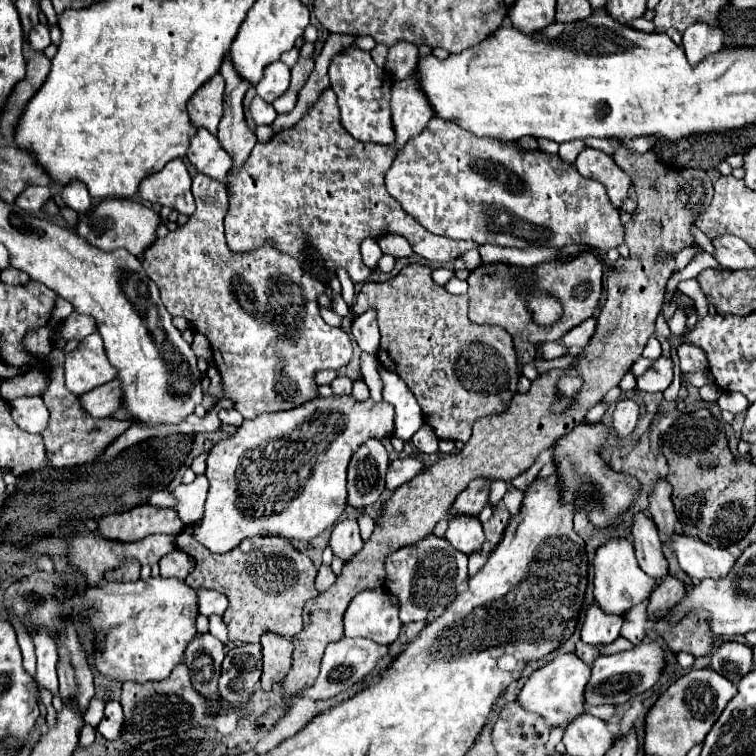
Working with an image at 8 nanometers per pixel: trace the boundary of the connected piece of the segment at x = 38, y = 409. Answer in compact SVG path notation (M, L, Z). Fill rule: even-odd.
M20 397L10 403L12 417L20 429L28 433L44 433L48 425L50 411L46 409L42 397Z

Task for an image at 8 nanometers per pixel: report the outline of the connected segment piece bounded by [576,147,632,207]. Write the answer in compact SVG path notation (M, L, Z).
M586 147L576 159L576 167L582 177L600 181L606 187L608 197L616 207L622 205L632 181L630 181L628 173L624 169L620 169L608 153Z

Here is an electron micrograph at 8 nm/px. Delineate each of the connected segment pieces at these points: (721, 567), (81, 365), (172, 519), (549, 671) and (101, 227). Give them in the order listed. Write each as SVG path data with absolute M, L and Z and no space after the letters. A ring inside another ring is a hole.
M674 533L674 537L670 537L670 547L674 549L682 571L686 571L692 579L724 577L734 565L734 557L726 549L706 545L698 537Z
M98 333L82 339L80 345L66 355L64 369L66 387L76 395L84 395L116 377L116 369L106 359L102 337Z
M140 505L120 515L106 515L98 521L98 529L108 539L140 541L150 533L180 533L184 523L174 509L160 509L152 505Z
M574 653L556 655L552 661L548 661L528 677L526 685L518 695L518 701L522 703L524 709L542 715L550 727L554 725L566 727L574 717L584 713L582 695L588 679L590 679L590 667L584 661L580 661Z
M108 199L108 201L102 201L96 209L92 209L92 221L90 217L84 217L78 221L76 233L82 235L84 241L88 241L90 245L102 251L110 253L116 249L128 249L132 255L140 255L156 239L158 225L160 225L160 217L150 207L130 199Z

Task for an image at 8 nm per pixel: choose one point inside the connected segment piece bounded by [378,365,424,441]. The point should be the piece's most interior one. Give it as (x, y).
(408, 419)

